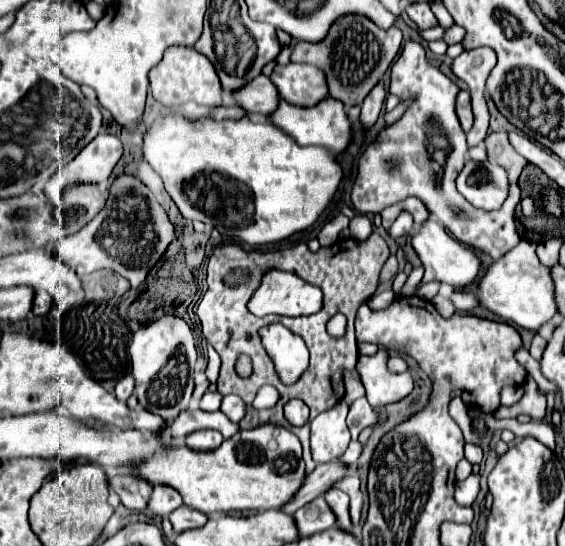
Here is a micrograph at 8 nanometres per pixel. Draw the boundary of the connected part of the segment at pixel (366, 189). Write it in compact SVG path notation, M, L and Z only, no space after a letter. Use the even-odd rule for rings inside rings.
M407 41L403 45L399 57L393 61L391 67L389 93L397 95L401 103L409 99L413 99L413 103L409 103L399 121L385 127L361 153L357 163L357 177L351 189L351 203L357 213L367 215L379 213L383 207L389 207L391 203L403 201L407 197L417 197L425 203L427 211L435 215L445 229L451 231L457 241L467 247L479 249L493 259L499 259L499 255L505 255L519 243L519 235L515 229L515 207L521 201L519 185L509 183L507 199L497 211L477 209L467 203L457 191L455 175L459 173L459 167L465 163L467 155L465 133L455 115L457 91L459 87L427 61L421 43ZM437 127L439 135L443 135L443 139L447 141L447 145L439 145L439 161L433 159L429 151L429 131L433 129L437 133Z

